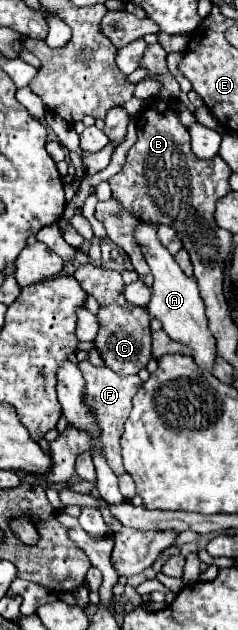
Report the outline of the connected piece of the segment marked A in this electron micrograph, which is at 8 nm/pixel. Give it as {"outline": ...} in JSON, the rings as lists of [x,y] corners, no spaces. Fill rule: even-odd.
{"outline":[[[140,223],[134,231],[134,237],[138,245],[142,247],[142,255],[152,271],[154,283],[152,283],[152,299],[148,303],[148,313],[156,319],[162,321],[164,331],[170,335],[170,339],[184,343],[192,349],[194,361],[198,367],[206,367],[208,371],[214,367],[214,357],[216,357],[216,341],[212,339],[212,333],[208,329],[208,321],[204,315],[204,303],[200,299],[196,281],[192,277],[186,277],[184,271],[178,267],[174,261],[174,255],[166,251],[166,247],[160,243],[158,235],[158,225],[156,223]]]}

